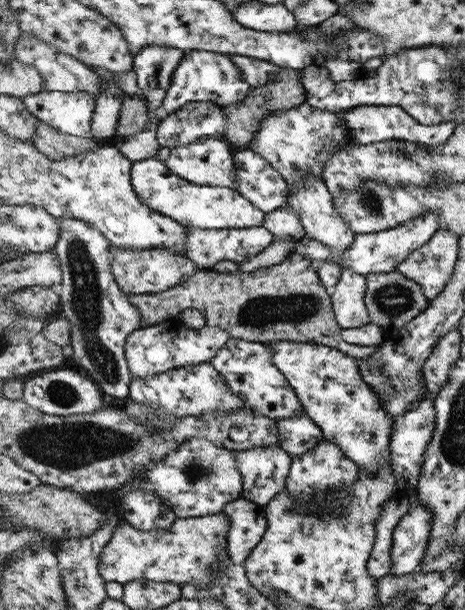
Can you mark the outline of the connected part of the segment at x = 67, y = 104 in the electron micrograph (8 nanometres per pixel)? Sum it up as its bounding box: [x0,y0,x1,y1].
[24,91,98,138]

